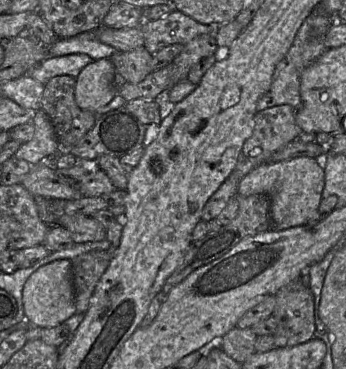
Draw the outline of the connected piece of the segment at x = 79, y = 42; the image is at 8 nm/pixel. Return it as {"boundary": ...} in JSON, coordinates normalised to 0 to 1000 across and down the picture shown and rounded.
{"boundary":[[[275,84],[231,89],[194,106],[165,106],[139,127],[139,152],[165,154],[199,146],[251,146],[269,163],[321,157],[338,138],[324,125],[289,114]]]}

